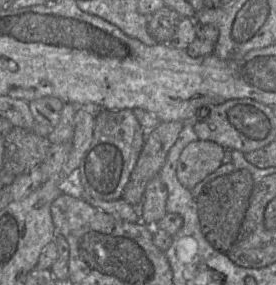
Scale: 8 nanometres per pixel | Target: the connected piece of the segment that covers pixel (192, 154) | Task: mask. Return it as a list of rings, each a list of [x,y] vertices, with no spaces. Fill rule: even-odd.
[[[197,139],[190,142],[181,152],[177,164],[180,183],[191,190],[222,165],[224,151],[224,147],[213,141]]]

